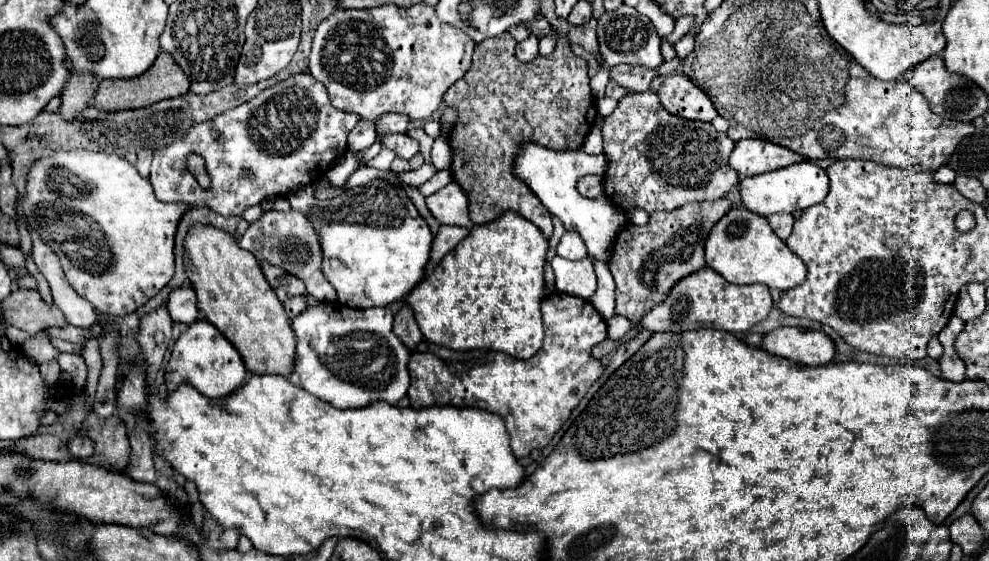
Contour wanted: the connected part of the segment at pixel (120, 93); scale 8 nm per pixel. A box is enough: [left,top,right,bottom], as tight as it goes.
[93,52,189,112]

